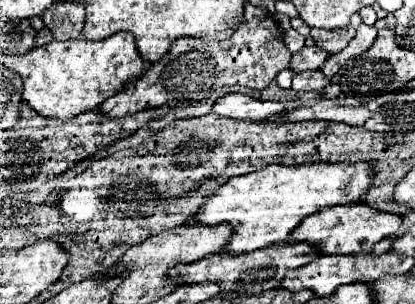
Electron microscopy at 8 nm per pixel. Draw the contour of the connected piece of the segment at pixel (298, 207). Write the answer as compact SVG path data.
M313 162L297 166L269 164L261 170L225 182L217 194L211 196L211 200L199 210L197 218L189 220L187 224L213 226L227 222L233 226L233 236L223 250L231 254L253 252L271 244L285 244L301 220L309 214L315 214L323 206L359 202L359 198L367 194L373 178L375 172L371 162Z

